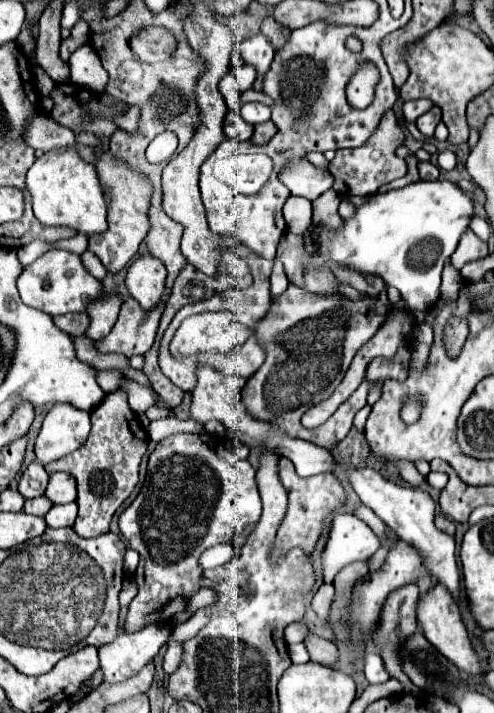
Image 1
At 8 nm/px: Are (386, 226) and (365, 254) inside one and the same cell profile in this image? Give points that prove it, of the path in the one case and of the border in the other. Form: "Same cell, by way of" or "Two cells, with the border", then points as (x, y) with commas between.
Same cell, by way of (371, 239)

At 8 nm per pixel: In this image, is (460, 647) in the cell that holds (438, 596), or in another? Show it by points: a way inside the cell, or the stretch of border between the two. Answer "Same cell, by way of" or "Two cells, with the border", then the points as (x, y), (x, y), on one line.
Same cell, by way of (438, 614)

